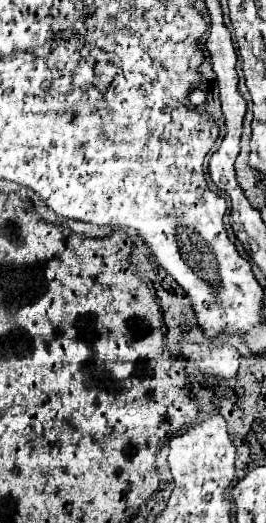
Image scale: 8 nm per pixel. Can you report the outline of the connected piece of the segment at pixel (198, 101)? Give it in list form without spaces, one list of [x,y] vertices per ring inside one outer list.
[[[195,88],[195,90],[189,94],[189,102],[191,102],[191,106],[195,106],[195,108],[207,104],[207,100],[209,100],[209,90],[207,90],[207,88]]]

